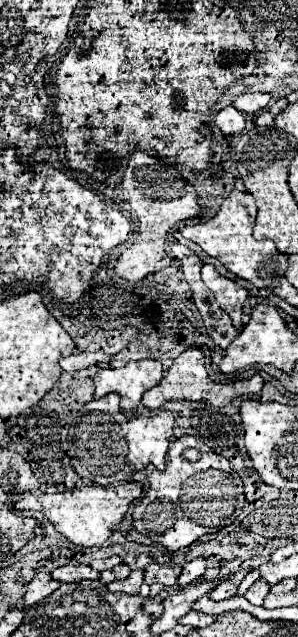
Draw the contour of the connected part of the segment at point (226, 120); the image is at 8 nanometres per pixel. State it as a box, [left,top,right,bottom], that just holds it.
[216,105,246,135]

